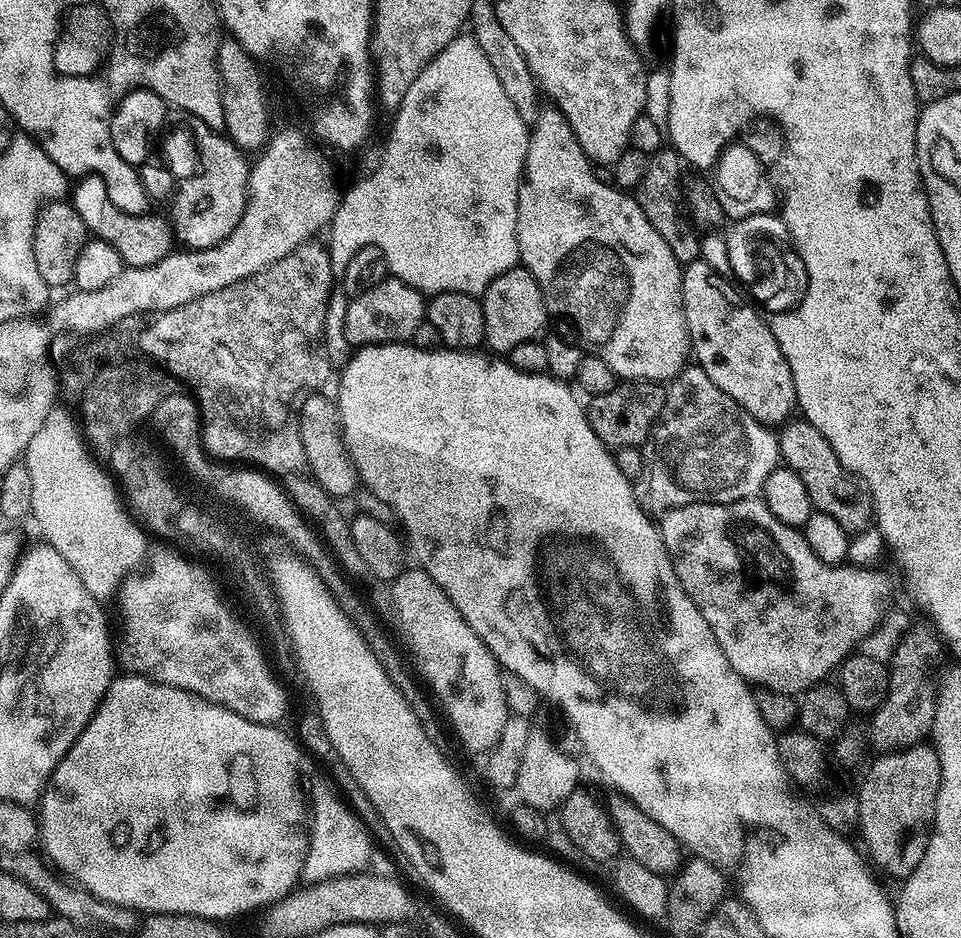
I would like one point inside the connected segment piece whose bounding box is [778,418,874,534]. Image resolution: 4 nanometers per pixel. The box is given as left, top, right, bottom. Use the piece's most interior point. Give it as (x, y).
(834, 491)

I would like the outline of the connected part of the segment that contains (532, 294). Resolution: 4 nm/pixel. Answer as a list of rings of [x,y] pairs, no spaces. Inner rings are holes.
[[[523,266],[506,270],[506,274],[498,274],[498,278],[494,278],[494,282],[490,282],[488,289],[482,293],[480,305],[486,318],[484,344],[492,347],[493,353],[506,354],[521,342],[540,340],[549,331],[550,313],[544,295],[534,274]]]

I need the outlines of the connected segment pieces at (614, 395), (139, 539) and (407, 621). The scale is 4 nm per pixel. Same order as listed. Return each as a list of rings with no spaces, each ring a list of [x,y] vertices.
[[[634,380],[617,383],[610,394],[591,397],[586,404],[586,415],[594,434],[610,450],[617,448],[640,448],[650,434],[654,422],[660,416],[664,405],[663,383],[654,380]]]
[[[57,406],[52,409],[42,430],[38,430],[38,434],[34,434],[26,453],[30,482],[34,482],[34,487],[30,490],[31,519],[36,520],[41,534],[44,535],[41,537],[48,545],[54,550],[58,550],[58,554],[62,554],[62,558],[66,558],[66,562],[70,562],[74,574],[78,574],[78,578],[82,578],[82,586],[86,586],[86,590],[90,590],[90,594],[97,600],[104,602],[107,601],[106,598],[111,592],[113,595],[117,591],[120,581],[139,565],[136,563],[140,559],[140,563],[145,559],[144,536],[146,537],[146,532],[130,515],[113,477],[105,469],[104,473],[95,464],[97,461],[94,459],[74,416],[74,421],[72,421],[71,414],[63,412],[62,408]]]
[[[419,566],[409,567],[391,581],[390,604],[394,612],[396,608],[400,628],[412,647],[412,656],[421,674],[428,679],[433,694],[440,699],[457,738],[472,752],[490,753],[510,717],[506,694],[502,694],[502,669],[492,651],[474,634],[442,586]]]

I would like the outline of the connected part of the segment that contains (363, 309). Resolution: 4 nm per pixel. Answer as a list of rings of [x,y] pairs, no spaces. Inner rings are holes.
[[[385,278],[378,286],[349,299],[344,324],[345,338],[352,346],[408,342],[425,320],[426,300],[421,292],[401,280]]]

